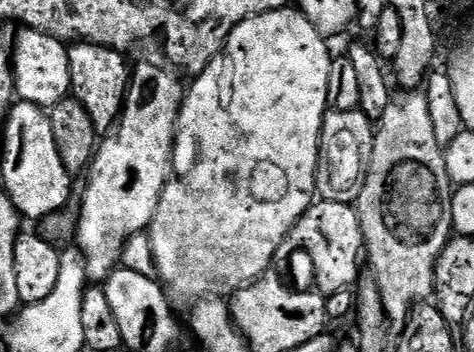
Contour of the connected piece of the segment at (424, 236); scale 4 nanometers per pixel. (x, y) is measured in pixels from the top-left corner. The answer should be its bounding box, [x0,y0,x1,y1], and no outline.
[356,91,456,328]

